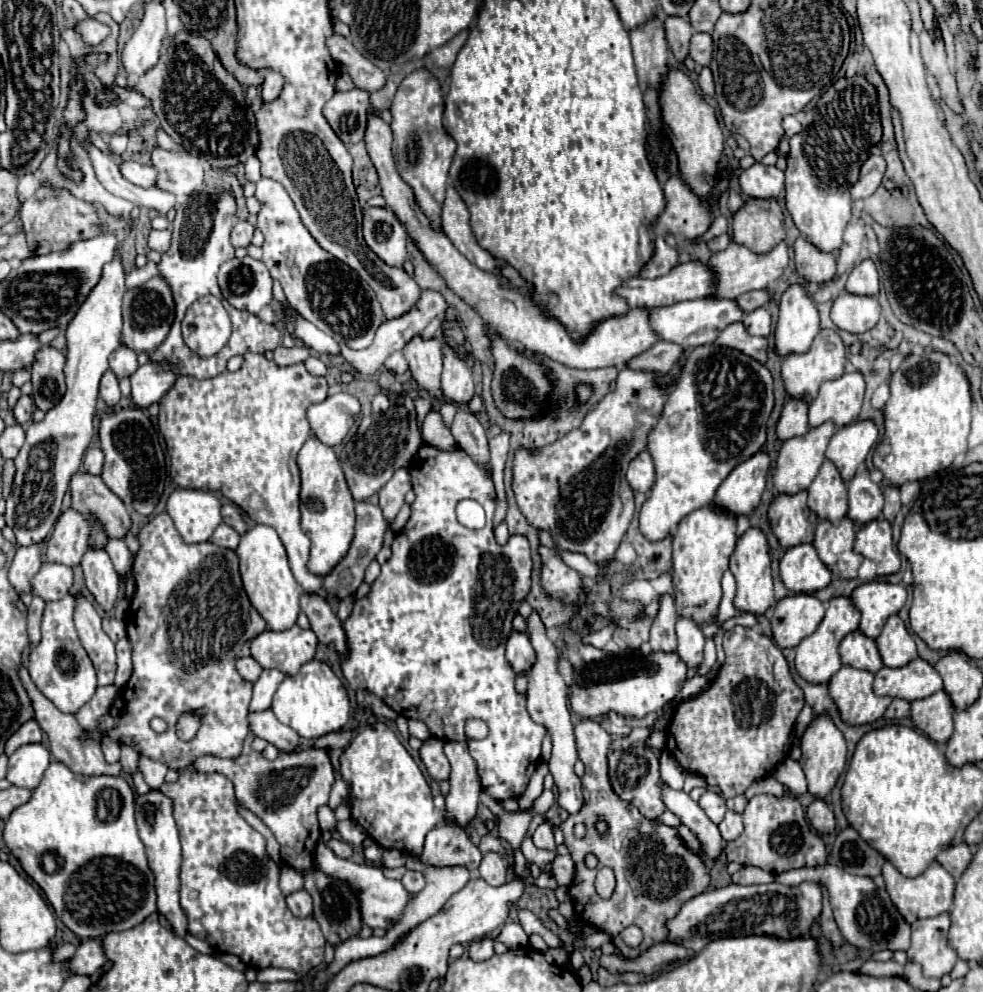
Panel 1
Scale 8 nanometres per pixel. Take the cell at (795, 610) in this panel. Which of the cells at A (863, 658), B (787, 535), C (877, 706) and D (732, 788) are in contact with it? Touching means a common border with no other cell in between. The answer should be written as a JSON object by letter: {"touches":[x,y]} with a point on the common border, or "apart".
{"A":"apart","B":"apart","C":"apart","D":{"touches":[775,642]}}

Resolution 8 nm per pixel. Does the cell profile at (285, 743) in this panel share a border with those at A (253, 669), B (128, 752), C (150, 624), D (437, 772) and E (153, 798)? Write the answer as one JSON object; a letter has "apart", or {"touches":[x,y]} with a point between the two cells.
{"A":"apart","B":"apart","C":{"touches":[247,722]},"D":"apart","E":"apart"}

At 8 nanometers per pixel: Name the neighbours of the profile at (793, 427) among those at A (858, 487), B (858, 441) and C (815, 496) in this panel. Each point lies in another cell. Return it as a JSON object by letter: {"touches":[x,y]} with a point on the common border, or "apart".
{"A":"apart","B":"apart","C":"apart"}

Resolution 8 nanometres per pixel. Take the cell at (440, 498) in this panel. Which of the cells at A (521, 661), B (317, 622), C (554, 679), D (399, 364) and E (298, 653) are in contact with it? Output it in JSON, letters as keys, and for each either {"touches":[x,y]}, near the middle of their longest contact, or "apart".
{"A":{"touches":[505,655]},"B":{"touches":[346,638]},"C":{"touches":[532,718]},"D":"apart","E":"apart"}

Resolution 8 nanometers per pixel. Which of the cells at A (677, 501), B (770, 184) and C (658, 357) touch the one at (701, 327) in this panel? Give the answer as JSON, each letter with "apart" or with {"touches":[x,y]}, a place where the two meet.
{"A":{"touches":[701,344]},"B":"apart","C":{"touches":[674,342]}}

